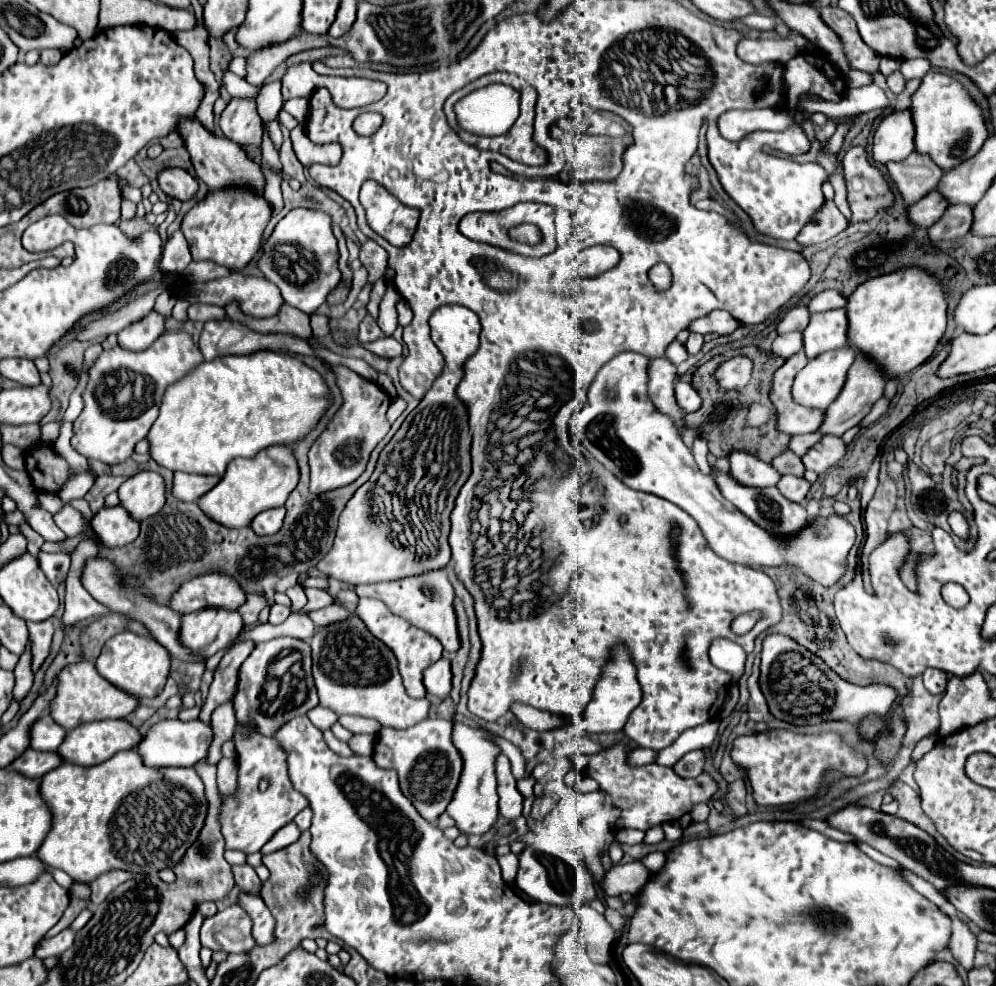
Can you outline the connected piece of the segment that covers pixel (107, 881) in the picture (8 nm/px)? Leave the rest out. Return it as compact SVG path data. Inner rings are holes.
M110 870L106 874L102 874L100 878L96 878L94 882L90 882L90 888L92 888L92 904L102 904L110 892L114 892L120 884L124 884L126 880L132 878L132 872L126 872L126 870Z

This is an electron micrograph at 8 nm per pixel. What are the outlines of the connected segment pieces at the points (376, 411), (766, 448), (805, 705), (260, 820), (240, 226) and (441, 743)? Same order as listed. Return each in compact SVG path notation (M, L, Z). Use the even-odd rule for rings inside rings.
M334 366L334 372L336 372L336 380L342 390L342 396L344 396L344 404L338 410L338 414L332 418L332 422L328 424L326 432L320 434L320 438L314 442L314 446L308 452L312 494L336 490L336 488L342 488L354 482L364 472L368 456L374 450L374 446L390 430L390 424L386 420L386 410L392 398L378 384L358 376L346 366Z
M744 346L744 348L736 348L736 350L728 350L724 354L712 356L708 362L704 362L702 366L696 368L696 372L692 376L692 386L698 390L698 394L702 398L702 406L700 406L700 410L696 410L692 414L686 414L684 424L686 424L686 428L696 428L700 432L700 436L708 442L710 454L714 454L716 458L722 458L722 456L728 456L736 450L742 450L742 452L748 452L748 454L760 458L762 462L770 462L772 458L776 458L780 452L786 450L784 444L788 444L790 436L784 436L784 434L776 432L776 424L770 422L770 424L764 424L760 428L752 428L752 426L746 424L748 404L760 402L760 404L770 406L768 388L770 388L772 374L774 374L774 370L778 368L780 362L784 362L784 360L778 358L778 356L772 356L770 352L760 352L754 346ZM736 354L742 354L742 356L748 356L748 358L754 360L754 374L752 374L754 382L748 384L740 392L726 392L718 386L718 382L714 378L714 370L720 362L724 362L726 358L736 356Z
M768 634L762 642L762 664L760 664L760 688L768 700L770 712L784 722L790 724L820 724L826 720L846 720L854 726L854 730L860 734L860 724L866 716L876 714L876 716L886 716L898 698L898 690L888 686L888 684L870 684L870 686L856 686L838 676L820 656L812 654L806 650L802 644L792 640L786 634Z
M238 724L234 730L234 744L238 754L238 788L234 794L222 798L218 820L228 850L254 854L282 826L292 822L294 816L308 806L308 798L292 786L284 764L284 752L276 748L276 742L272 738L262 736L254 724ZM262 776L270 778L270 788L266 792L258 790L258 782Z
M230 186L210 190L204 200L194 204L182 218L182 232L190 244L190 252L196 262L212 260L238 272L256 258L262 244L264 228L268 226L270 218L272 206L270 202L266 202L264 196L246 186Z
M426 718L406 730L380 728L372 758L380 768L394 768L398 772L402 794L416 806L420 816L432 824L436 824L440 814L446 812L452 794L458 788L464 764L452 742L452 722L438 718Z

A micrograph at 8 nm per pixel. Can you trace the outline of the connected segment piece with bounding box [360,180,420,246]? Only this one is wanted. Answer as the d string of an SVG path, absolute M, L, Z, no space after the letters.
M374 180L362 184L360 202L366 210L368 226L392 246L406 246L412 240L420 216L416 208L404 206Z

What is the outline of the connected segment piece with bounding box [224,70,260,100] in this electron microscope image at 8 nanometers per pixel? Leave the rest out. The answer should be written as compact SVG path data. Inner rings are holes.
M226 70L226 74L224 74L224 86L232 98L242 98L242 100L256 100L258 92L260 92L258 88L248 84L244 78L232 74L230 70Z

